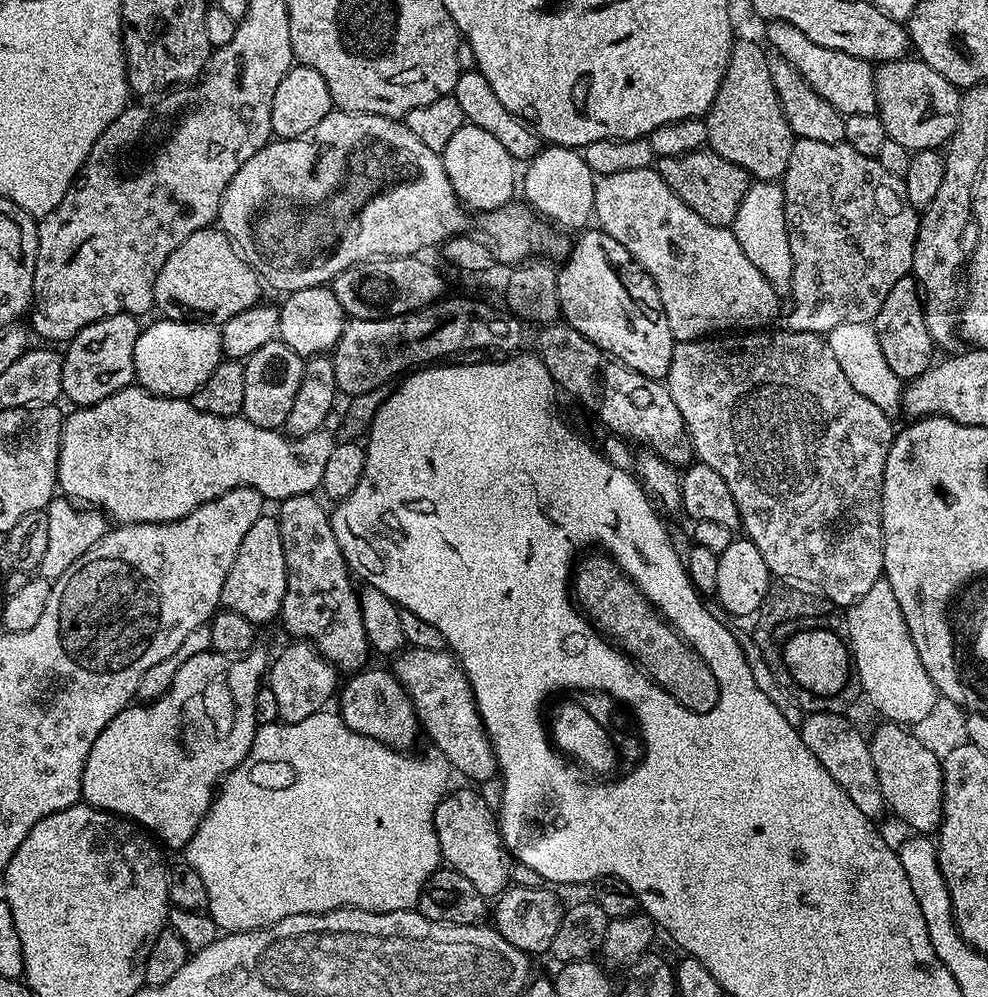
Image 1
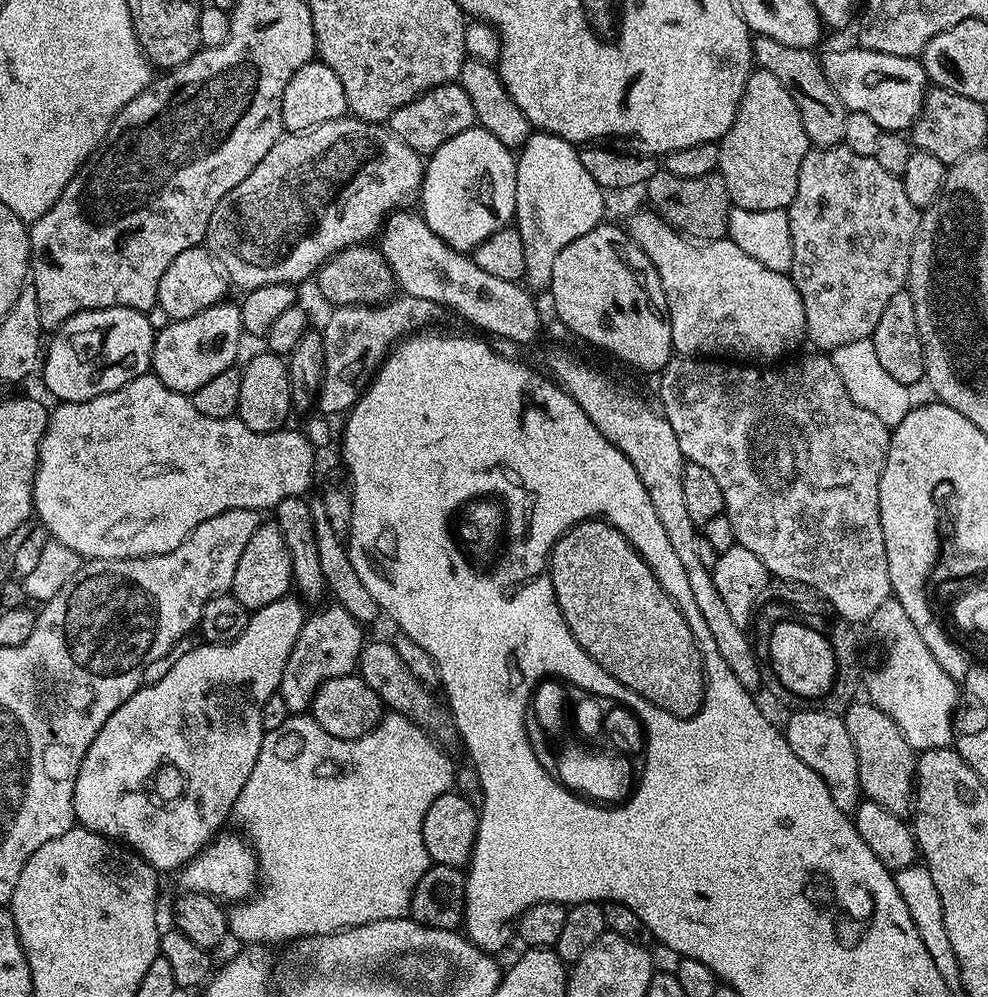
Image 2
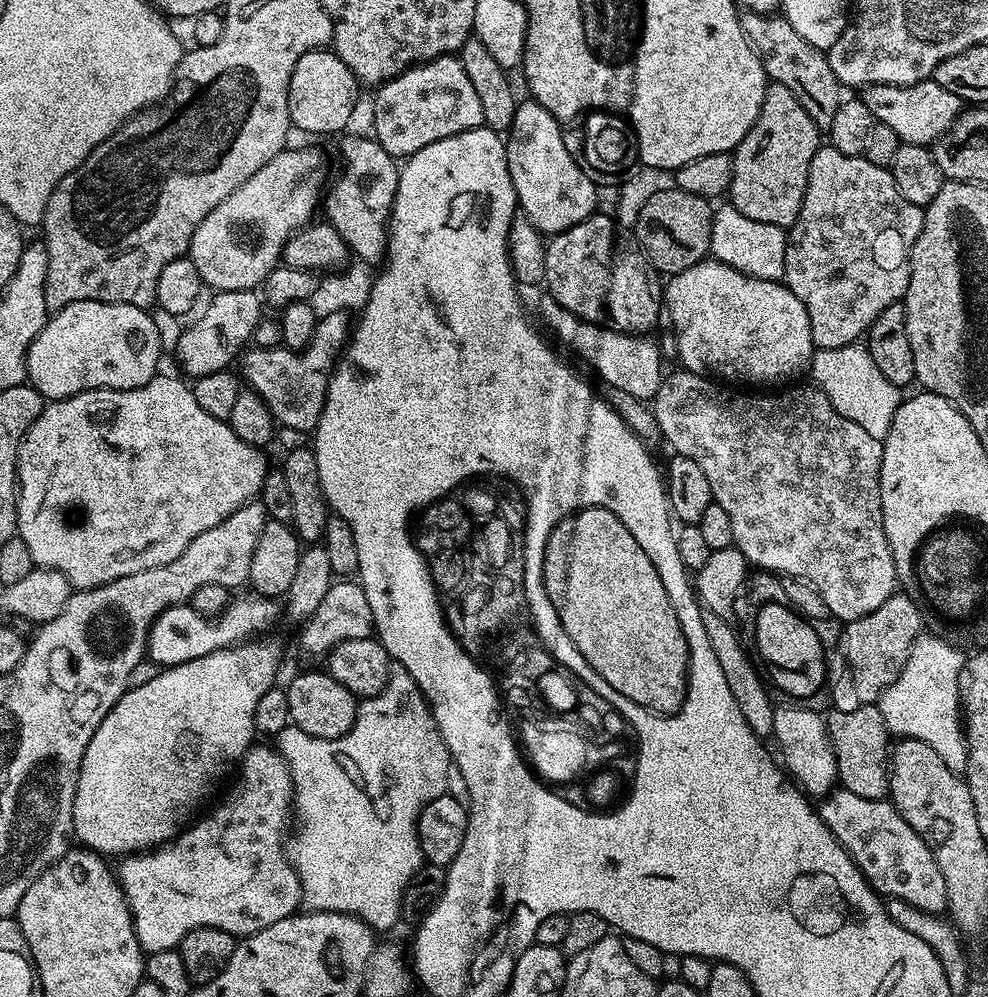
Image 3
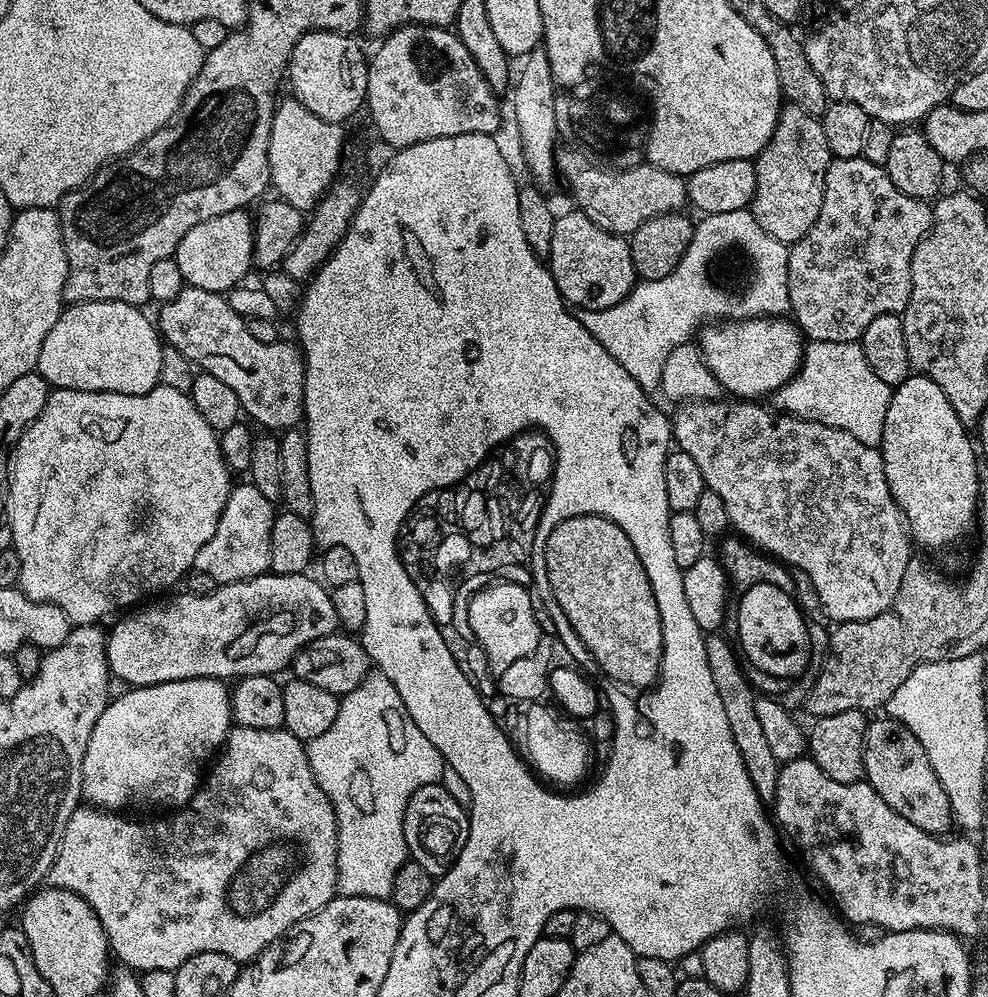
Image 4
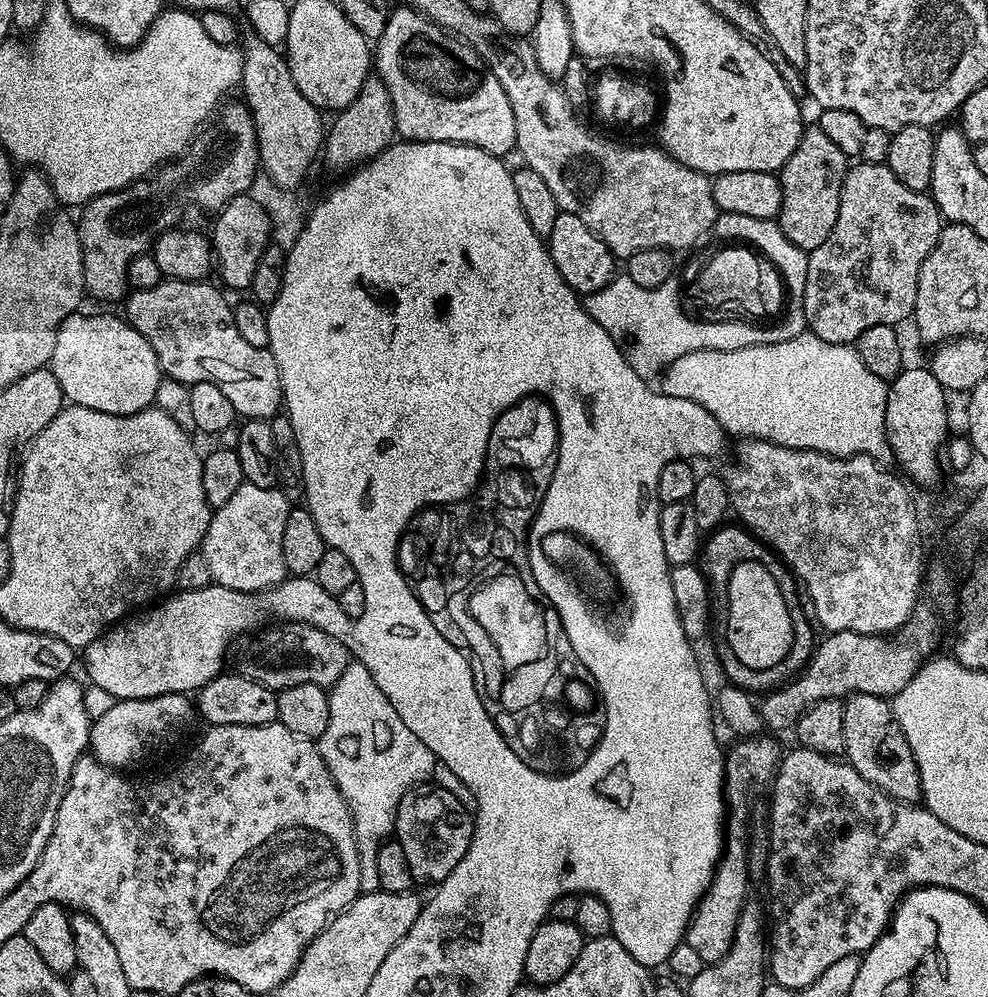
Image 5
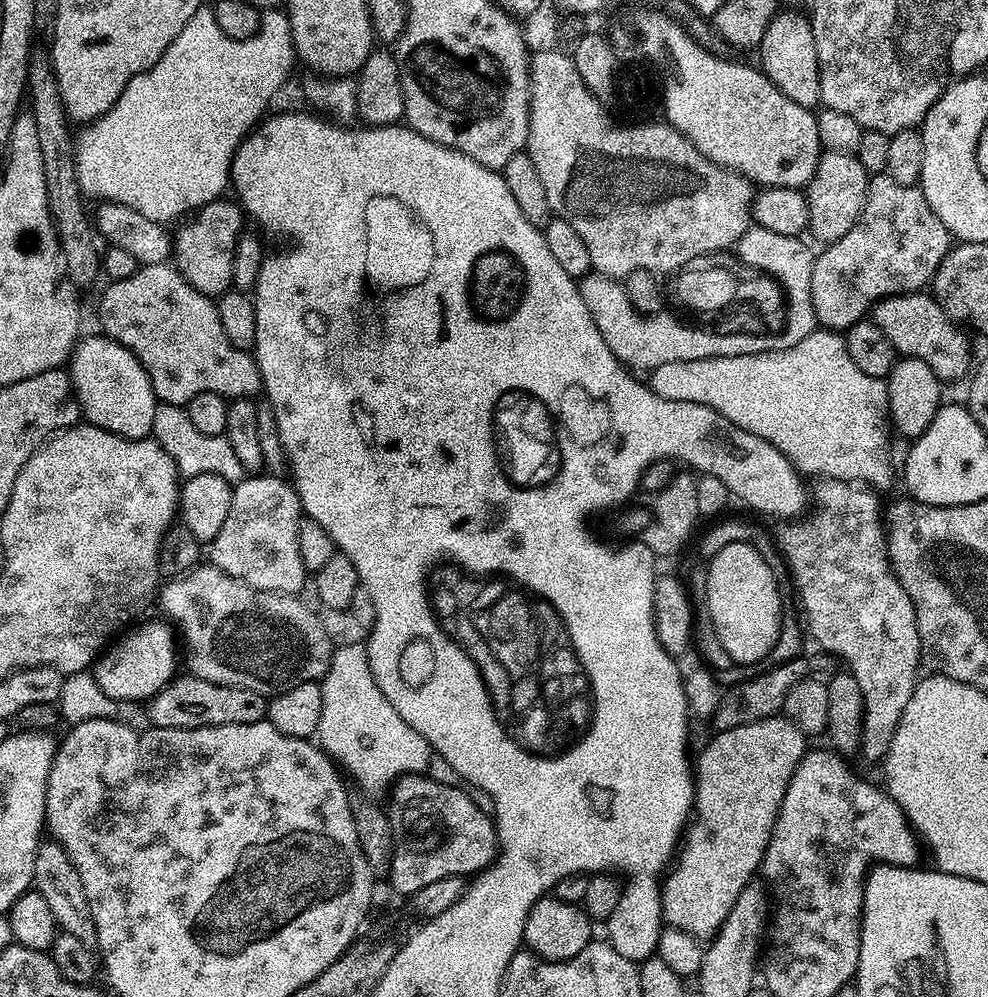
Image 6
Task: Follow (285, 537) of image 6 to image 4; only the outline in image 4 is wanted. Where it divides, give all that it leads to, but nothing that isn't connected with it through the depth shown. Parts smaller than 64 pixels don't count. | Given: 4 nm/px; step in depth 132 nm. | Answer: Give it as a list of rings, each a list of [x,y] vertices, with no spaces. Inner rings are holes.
[[[251,482],[237,483],[230,495],[222,514],[218,518],[218,526],[210,542],[198,550],[195,571],[210,574],[217,585],[236,583],[239,580],[252,579],[269,571],[270,534],[274,526],[277,509],[273,501],[262,495]]]

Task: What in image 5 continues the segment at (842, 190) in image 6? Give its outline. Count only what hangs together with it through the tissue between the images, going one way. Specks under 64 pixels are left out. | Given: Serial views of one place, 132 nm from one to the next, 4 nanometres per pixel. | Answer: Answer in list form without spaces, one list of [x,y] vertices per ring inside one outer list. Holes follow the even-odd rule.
[[[818,126],[805,127],[794,154],[790,154],[787,162],[780,167],[778,175],[782,186],[782,206],[778,223],[782,234],[786,234],[786,238],[790,238],[790,242],[794,242],[794,246],[798,246],[803,252],[818,250],[818,246],[822,246],[822,242],[830,238],[830,230],[834,230],[834,222],[838,222],[838,202],[849,167],[850,157],[842,154],[842,150],[838,150],[838,146],[834,146],[834,142],[830,142],[830,138],[826,138],[826,134],[822,134]]]

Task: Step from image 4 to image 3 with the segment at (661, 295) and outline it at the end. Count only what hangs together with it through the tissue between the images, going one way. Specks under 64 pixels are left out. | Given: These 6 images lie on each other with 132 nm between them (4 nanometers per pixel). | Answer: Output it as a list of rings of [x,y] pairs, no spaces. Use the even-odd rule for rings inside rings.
[[[731,206],[715,209],[712,218],[711,255],[734,270],[759,280],[783,281],[787,245],[788,234],[785,229],[770,226],[770,222],[754,222],[754,218],[738,214],[738,210]],[[544,294],[540,300],[540,316],[548,323],[547,331],[557,336],[564,344],[569,344],[608,386],[626,390],[626,394],[634,394],[634,398],[645,402],[651,401],[660,388],[662,371],[662,349],[655,339],[644,334],[615,332],[603,324],[592,324],[588,320],[578,318],[566,310],[553,296]]]

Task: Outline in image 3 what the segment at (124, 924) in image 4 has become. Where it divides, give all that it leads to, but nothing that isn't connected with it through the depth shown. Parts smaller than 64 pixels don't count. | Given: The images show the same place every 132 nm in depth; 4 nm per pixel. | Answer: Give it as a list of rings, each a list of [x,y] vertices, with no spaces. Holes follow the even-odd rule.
[[[264,742],[253,743],[249,748],[238,765],[240,777],[237,778],[236,785],[209,816],[201,815],[195,823],[167,844],[161,844],[159,848],[151,851],[125,855],[119,861],[120,889],[124,892],[126,902],[135,905],[136,860],[140,864],[150,863],[152,856],[160,860],[160,912],[136,910],[132,913],[136,937],[145,953],[176,948],[182,942],[182,938],[186,938],[186,934],[190,934],[190,930],[195,928],[217,928],[226,930],[237,938],[243,938],[266,926],[274,926],[274,922],[279,922],[287,916],[295,915],[301,907],[300,879],[292,869],[292,863],[288,861],[286,851],[290,809],[294,804],[292,771],[288,769],[288,763],[275,747],[268,745],[267,748],[260,743]]]

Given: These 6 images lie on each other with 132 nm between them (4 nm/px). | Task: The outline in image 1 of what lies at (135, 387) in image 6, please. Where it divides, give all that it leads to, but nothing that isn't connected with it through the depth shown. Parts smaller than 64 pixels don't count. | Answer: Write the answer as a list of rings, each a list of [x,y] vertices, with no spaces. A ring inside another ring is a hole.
[[[121,314],[108,316],[105,320],[94,322],[83,328],[78,335],[67,341],[68,353],[62,359],[62,392],[73,400],[73,405],[87,406],[97,404],[102,398],[133,383],[135,372],[135,343],[142,331],[137,317]]]

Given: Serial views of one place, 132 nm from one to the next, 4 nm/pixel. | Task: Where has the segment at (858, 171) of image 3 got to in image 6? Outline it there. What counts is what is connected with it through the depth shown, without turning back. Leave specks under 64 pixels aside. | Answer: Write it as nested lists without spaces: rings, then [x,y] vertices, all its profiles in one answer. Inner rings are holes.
[[[886,174],[873,175],[868,181],[868,197],[858,222],[813,259],[810,292],[817,325],[824,330],[847,330],[865,319],[880,300],[927,289],[949,250],[946,226],[938,222],[938,214],[930,210],[930,202],[926,202],[919,187],[902,186],[902,182],[894,182]]]

